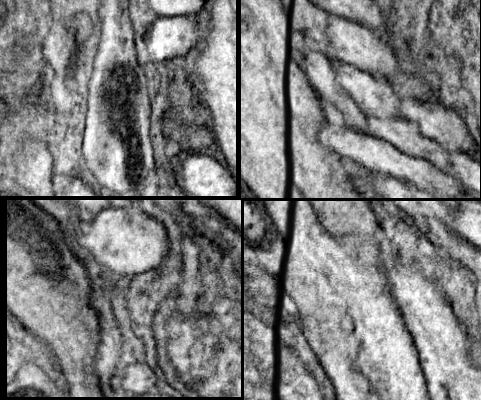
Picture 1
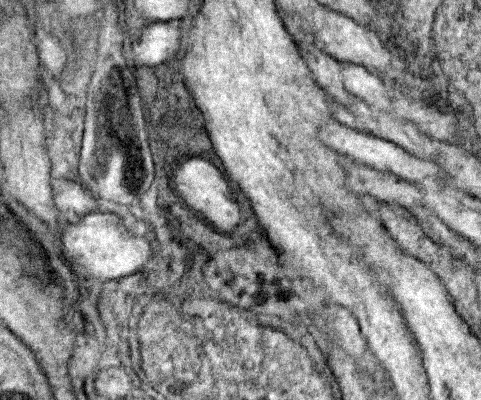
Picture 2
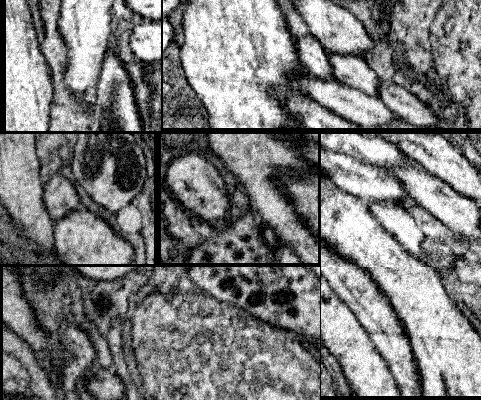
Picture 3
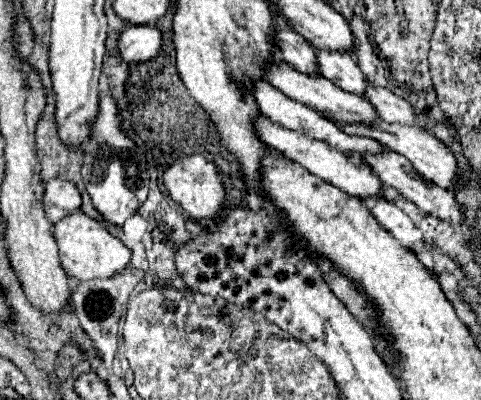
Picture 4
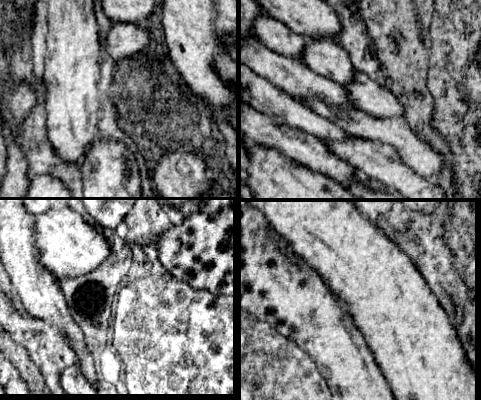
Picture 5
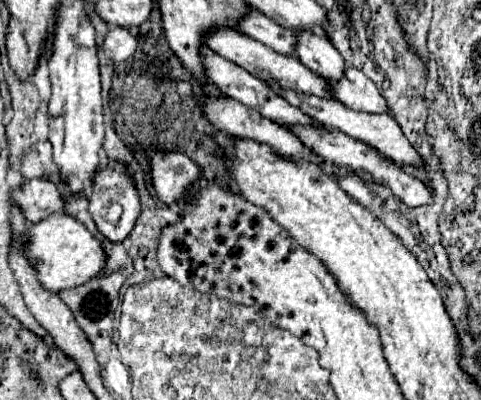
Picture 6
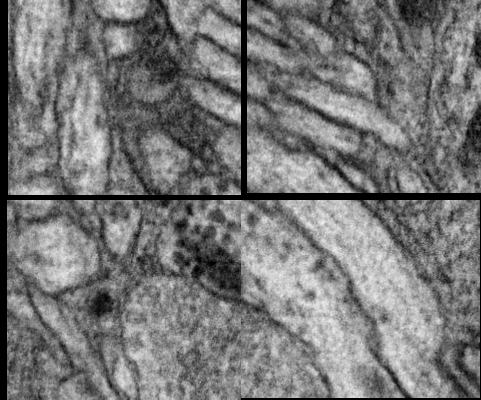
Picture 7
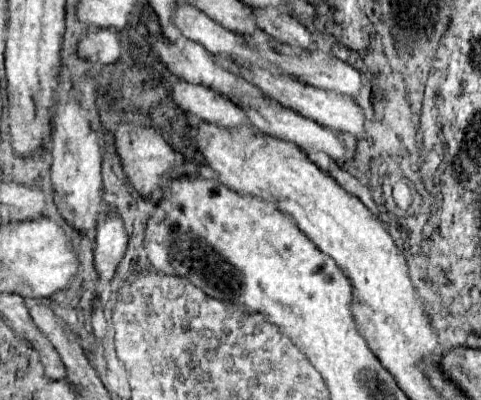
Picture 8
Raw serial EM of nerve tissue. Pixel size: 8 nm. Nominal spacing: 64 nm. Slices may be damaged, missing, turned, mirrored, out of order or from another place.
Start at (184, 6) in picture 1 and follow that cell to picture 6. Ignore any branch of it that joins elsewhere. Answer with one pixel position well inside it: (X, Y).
(123, 8)

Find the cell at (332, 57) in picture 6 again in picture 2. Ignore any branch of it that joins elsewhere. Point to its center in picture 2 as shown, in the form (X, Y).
(365, 85)

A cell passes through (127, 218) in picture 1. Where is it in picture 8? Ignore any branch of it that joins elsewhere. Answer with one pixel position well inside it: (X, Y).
(37, 259)

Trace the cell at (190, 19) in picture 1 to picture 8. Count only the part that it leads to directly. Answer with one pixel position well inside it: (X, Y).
(102, 46)

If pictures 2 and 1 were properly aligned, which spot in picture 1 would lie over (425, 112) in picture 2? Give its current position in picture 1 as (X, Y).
(416, 109)

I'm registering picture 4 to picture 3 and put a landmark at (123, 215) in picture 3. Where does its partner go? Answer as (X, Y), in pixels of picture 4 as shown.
(130, 218)

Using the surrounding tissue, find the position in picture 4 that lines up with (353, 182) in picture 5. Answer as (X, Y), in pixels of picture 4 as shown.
(354, 185)

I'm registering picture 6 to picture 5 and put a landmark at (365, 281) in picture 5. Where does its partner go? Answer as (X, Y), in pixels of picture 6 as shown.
(372, 279)

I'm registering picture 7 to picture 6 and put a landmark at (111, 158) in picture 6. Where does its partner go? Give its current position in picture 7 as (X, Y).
(118, 153)

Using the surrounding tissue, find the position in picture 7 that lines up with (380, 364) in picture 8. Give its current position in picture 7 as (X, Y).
(379, 361)

